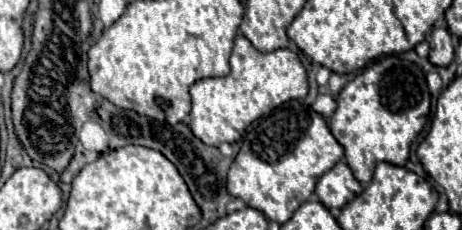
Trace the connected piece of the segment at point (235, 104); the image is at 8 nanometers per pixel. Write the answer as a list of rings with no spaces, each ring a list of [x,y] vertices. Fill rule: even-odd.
[[[238,34],[230,56],[232,72],[224,78],[202,78],[190,86],[192,112],[190,128],[196,138],[208,146],[220,146],[222,142],[234,144],[242,132],[260,116],[270,114],[274,108],[288,100],[298,100],[308,94],[308,76],[296,52],[280,48],[274,52],[260,52],[252,42]]]

